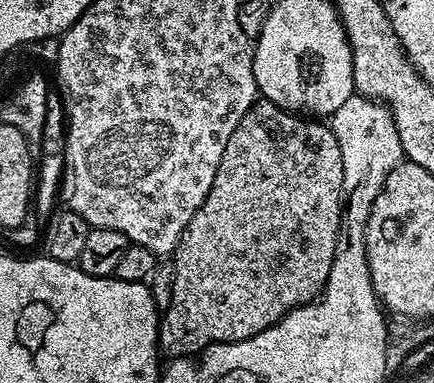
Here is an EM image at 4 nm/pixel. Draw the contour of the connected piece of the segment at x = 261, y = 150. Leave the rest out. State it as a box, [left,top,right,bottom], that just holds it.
[158,99,344,359]

